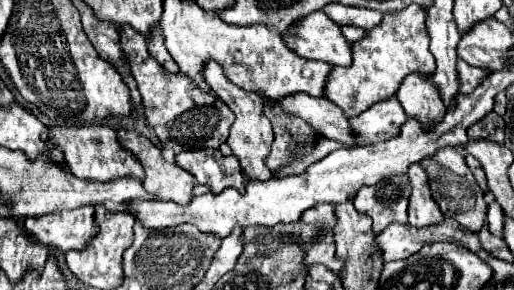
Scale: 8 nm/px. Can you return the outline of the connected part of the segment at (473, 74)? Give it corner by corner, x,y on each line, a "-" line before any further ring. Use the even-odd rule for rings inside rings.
458,60
458,76
460,76
460,92
462,94
470,94
470,92
474,92
476,86
480,86
484,82
488,72

